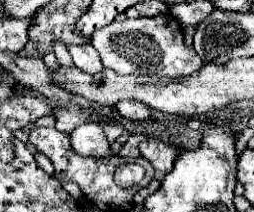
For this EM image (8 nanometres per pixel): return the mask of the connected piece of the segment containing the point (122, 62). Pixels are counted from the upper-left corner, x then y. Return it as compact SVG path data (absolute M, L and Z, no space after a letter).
M172 16L136 18L124 22L112 22L90 36L92 46L102 56L102 64L112 68L116 74L156 74L164 78L188 76L202 68L198 54L184 44L182 26Z

